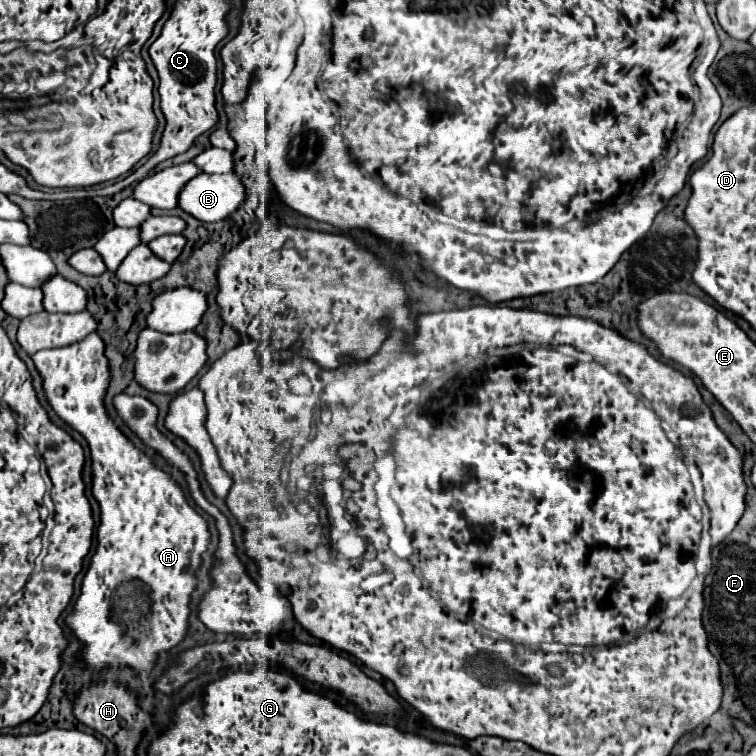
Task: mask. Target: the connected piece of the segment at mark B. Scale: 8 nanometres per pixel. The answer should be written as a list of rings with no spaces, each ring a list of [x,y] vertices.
[[[235,172],[199,174],[179,192],[179,208],[201,222],[219,222],[245,200],[245,188]]]

